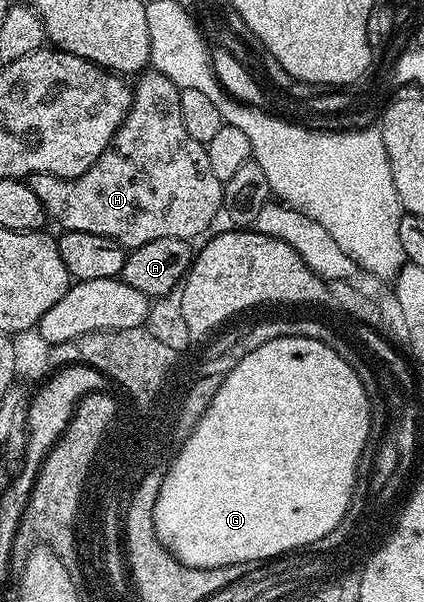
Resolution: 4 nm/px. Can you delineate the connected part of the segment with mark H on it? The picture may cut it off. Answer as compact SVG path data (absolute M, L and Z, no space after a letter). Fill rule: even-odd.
M147 69L138 76L136 83L133 83L131 92L131 107L127 111L123 123L117 129L117 133L112 137L111 143L101 153L101 157L94 165L83 175L78 175L75 179L62 179L56 175L33 175L30 176L29 185L33 193L37 193L37 201L41 201L43 210L47 212L47 218L53 224L56 223L59 229L63 231L80 231L81 233L97 233L110 239L116 239L125 249L140 247L149 241L157 241L157 237L177 237L178 239L194 240L194 235L199 235L215 219L215 214L220 214L223 205L223 184L217 181L217 176L213 173L212 167L209 166L209 157L204 144L193 141L189 137L189 132L185 129L185 121L181 121L181 105L179 104L179 92L181 88L169 77L165 77L160 71Z

